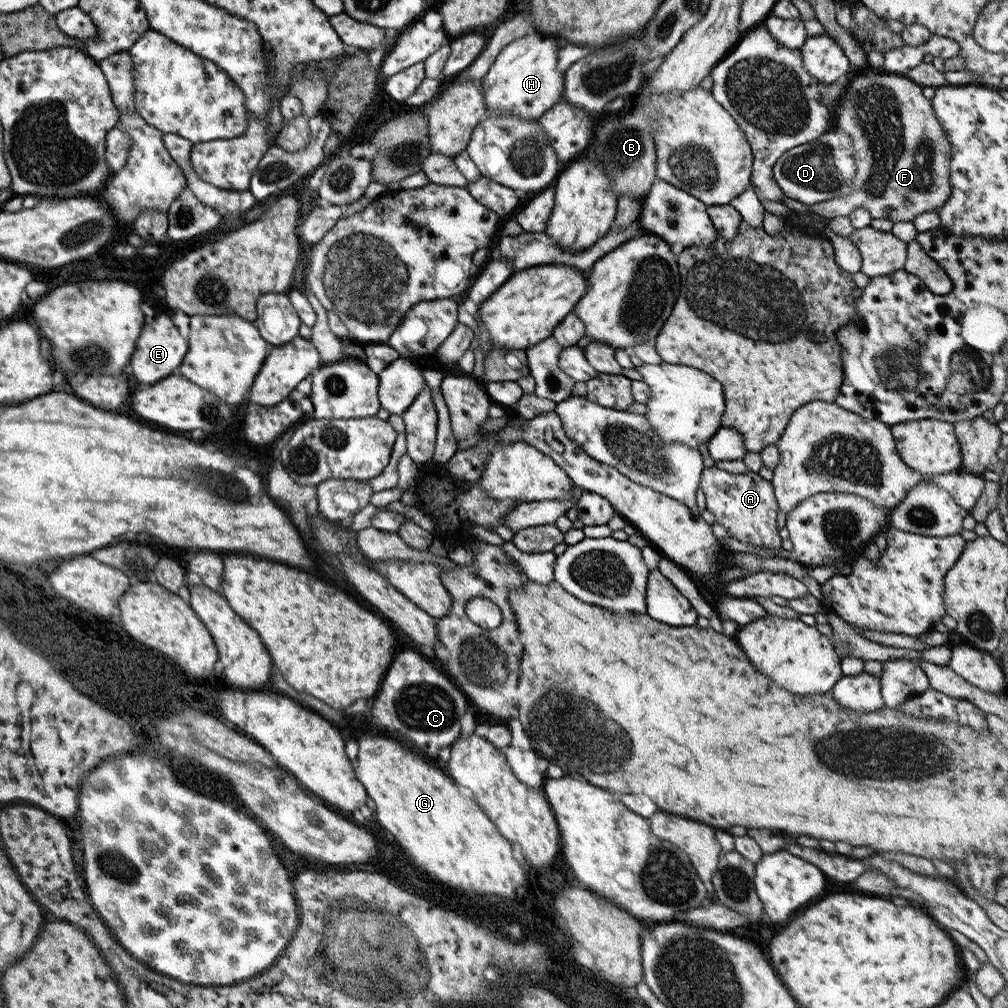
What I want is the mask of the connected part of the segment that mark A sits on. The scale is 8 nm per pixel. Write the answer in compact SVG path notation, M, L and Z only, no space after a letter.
M713 465L703 470L699 488L705 496L706 510L715 516L715 522L727 528L730 537L754 546L782 548L782 539L776 529L780 508L770 481L752 471L732 474Z

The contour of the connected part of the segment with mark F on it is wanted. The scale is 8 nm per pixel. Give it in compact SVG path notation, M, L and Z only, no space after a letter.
M856 73L841 95L834 116L834 128L842 130L848 134L852 140L852 156L854 157L854 164L856 166L856 175L854 175L854 179L852 179L853 192L848 196L841 196L840 198L834 198L830 201L807 205L809 210L828 219L833 219L836 218L836 216L848 217L850 212L856 210L856 208L864 207L871 214L873 219L889 218L894 223L902 221L910 222L913 218L916 218L918 214L937 211L948 198L950 198L952 188L950 183L950 162L952 160L953 151L938 118L936 118L936 114L933 112L931 102L926 100L924 95L922 95L922 89L923 87L921 85L910 80L908 77L901 76L901 74Z

